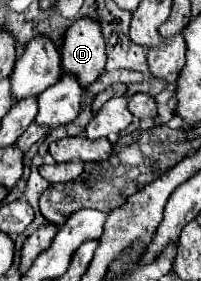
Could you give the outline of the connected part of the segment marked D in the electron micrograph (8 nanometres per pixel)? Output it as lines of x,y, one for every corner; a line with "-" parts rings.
80,19
64,35
60,49
62,71
78,77
82,89
96,81
106,65
106,51
96,21

